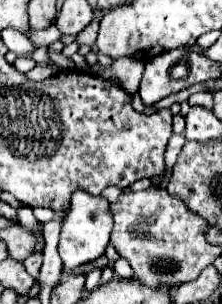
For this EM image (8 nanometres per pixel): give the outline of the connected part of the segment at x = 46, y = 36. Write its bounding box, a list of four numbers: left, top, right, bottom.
[31,27,61,47]

